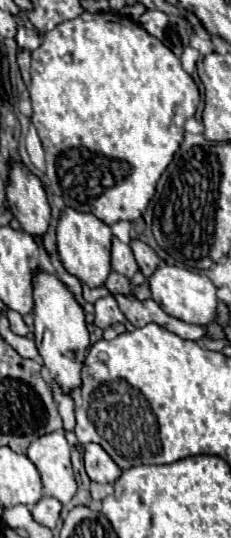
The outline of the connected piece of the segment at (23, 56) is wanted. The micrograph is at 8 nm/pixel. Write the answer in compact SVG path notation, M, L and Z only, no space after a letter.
M20 51L18 53L18 65L20 65L20 73L26 85L30 85L30 53L28 51Z

